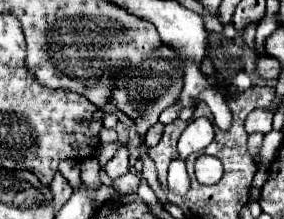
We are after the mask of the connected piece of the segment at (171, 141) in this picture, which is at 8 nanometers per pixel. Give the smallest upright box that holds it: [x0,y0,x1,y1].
[149,120,189,190]

